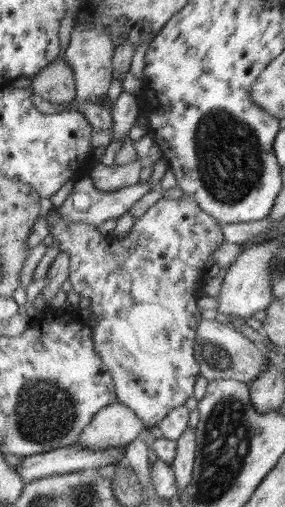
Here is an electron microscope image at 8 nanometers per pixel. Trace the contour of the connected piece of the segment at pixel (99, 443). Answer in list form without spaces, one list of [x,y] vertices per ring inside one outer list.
[[[114,401],[93,416],[76,444],[90,450],[125,446],[143,436],[146,429],[147,427],[131,409]]]

